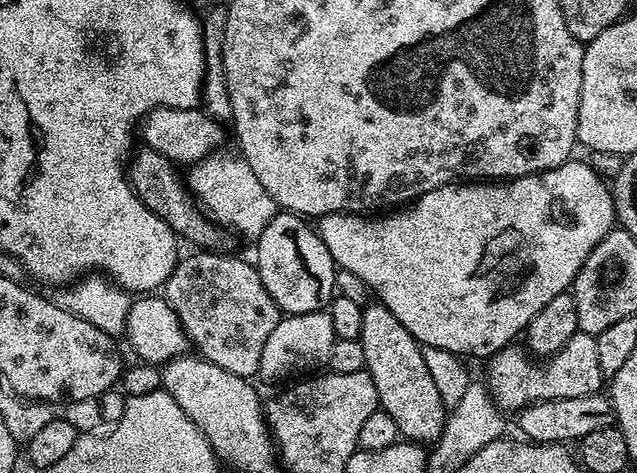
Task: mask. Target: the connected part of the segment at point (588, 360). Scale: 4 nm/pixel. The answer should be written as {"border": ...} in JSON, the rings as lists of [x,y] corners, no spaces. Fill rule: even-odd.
{"border":[[[577,334],[557,354],[537,360],[527,349],[519,345],[503,346],[487,359],[486,385],[501,411],[519,412],[531,402],[545,402],[551,398],[573,398],[601,393],[606,379],[598,365],[598,344],[590,334]]]}

